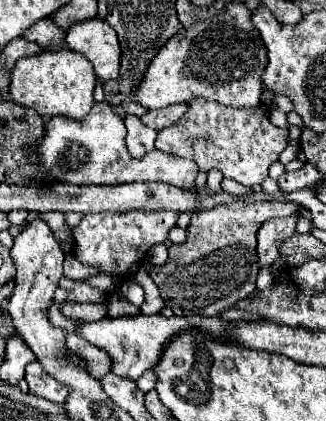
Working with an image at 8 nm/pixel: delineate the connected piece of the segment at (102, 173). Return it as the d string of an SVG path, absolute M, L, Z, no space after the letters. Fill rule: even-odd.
M107 102L93 104L91 112L83 120L67 116L53 116L45 120L45 134L41 142L25 150L29 162L41 164L49 178L65 184L91 186L91 184L129 184L129 182L165 182L177 188L193 188L197 176L197 164L159 150L151 150L141 160L131 158L125 148L125 124L111 110Z

